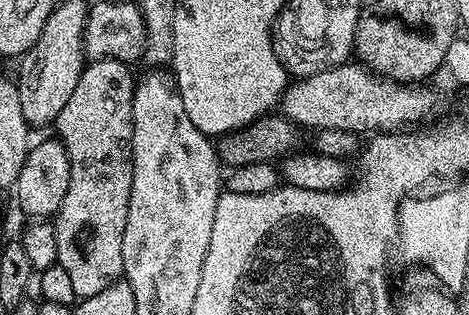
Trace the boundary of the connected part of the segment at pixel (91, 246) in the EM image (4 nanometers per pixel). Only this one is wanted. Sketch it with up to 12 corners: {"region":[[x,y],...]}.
{"region":[[84,66],[53,124],[54,216],[79,299],[123,275],[136,76]]}

